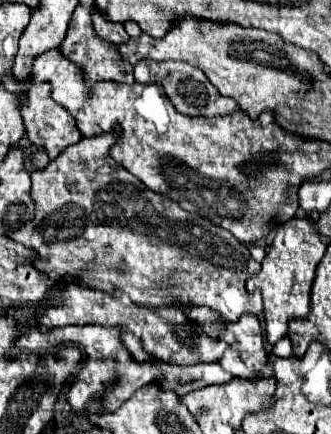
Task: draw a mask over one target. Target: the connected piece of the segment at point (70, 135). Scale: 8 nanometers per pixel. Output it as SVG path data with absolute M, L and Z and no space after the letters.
M49 84L34 85L29 89L28 94L20 98L20 114L22 114L24 126L26 126L28 140L36 148L44 150L50 156L50 160L54 160L66 146L72 146L82 138L78 128L76 128L76 122L70 116L70 112L64 106L60 106L60 104L52 100L51 86Z

